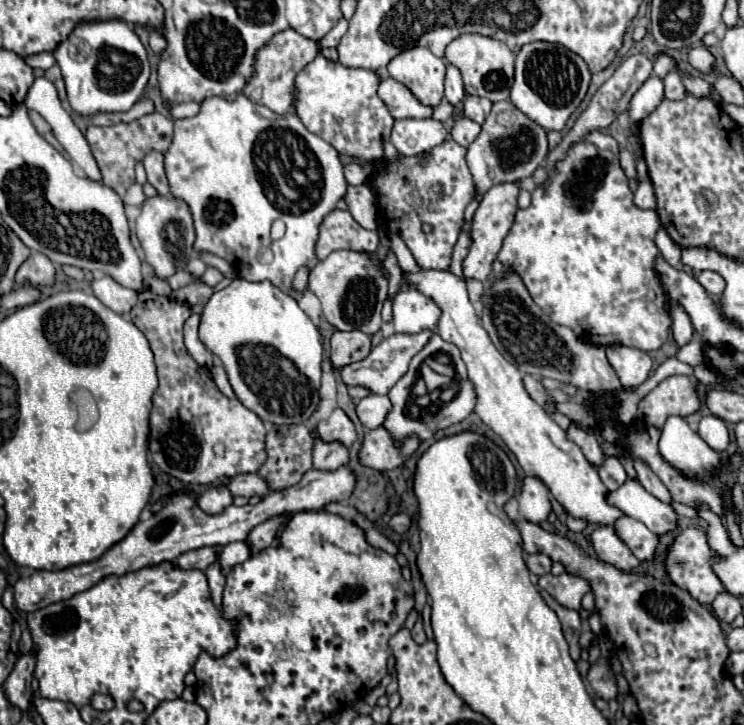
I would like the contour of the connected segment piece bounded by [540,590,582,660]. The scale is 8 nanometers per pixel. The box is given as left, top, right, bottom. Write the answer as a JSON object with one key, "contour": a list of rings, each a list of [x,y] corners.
{"contour":[[[540,590],[540,594],[542,594],[542,598],[546,600],[546,604],[548,604],[548,606],[558,614],[558,618],[560,618],[564,638],[566,638],[566,642],[570,644],[570,656],[572,656],[572,660],[580,660],[582,651],[581,647],[578,646],[578,636],[580,636],[582,625],[580,614],[574,612],[574,610],[566,610],[566,608],[562,608],[560,604],[556,604],[554,598],[552,598],[546,590]]]}

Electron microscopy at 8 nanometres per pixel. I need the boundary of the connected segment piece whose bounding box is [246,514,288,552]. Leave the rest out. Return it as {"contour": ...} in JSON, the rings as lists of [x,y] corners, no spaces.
{"contour":[[[280,514],[276,518],[268,518],[266,522],[262,522],[260,526],[252,528],[250,536],[246,538],[246,542],[252,546],[252,552],[260,552],[264,548],[268,548],[272,544],[272,540],[276,538],[280,526],[288,520],[288,514]]]}

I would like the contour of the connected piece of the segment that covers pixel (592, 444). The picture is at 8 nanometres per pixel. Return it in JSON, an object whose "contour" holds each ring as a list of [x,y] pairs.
{"contour":[[[572,422],[570,430],[568,430],[568,438],[574,440],[574,442],[582,448],[584,456],[586,456],[594,466],[600,466],[600,464],[602,464],[602,446],[600,446],[598,438],[596,438],[592,432],[588,432],[586,428],[582,428],[582,426],[578,426],[578,424]]]}

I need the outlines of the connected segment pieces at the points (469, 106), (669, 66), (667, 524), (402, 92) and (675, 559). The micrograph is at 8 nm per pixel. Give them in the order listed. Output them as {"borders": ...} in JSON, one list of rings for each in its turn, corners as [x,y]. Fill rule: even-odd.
{"borders":[[[[466,96],[464,98],[464,116],[472,118],[478,124],[484,122],[490,108],[492,108],[492,102],[488,98],[480,98],[480,96]]],[[[658,56],[656,62],[654,62],[654,74],[658,78],[664,78],[668,72],[674,70],[674,60],[668,58],[668,56]]],[[[626,480],[618,490],[610,492],[608,502],[620,508],[626,516],[646,524],[646,528],[658,536],[668,534],[678,526],[674,508],[648,494],[636,480]]],[[[386,78],[380,82],[378,96],[384,100],[390,114],[396,120],[398,118],[430,118],[434,112],[432,106],[424,106],[404,84],[392,78]]],[[[688,528],[674,540],[666,556],[666,570],[672,582],[686,588],[700,604],[710,604],[720,592],[724,592],[722,582],[718,582],[718,576],[712,572],[712,550],[706,542],[704,530],[700,528]]]]}

